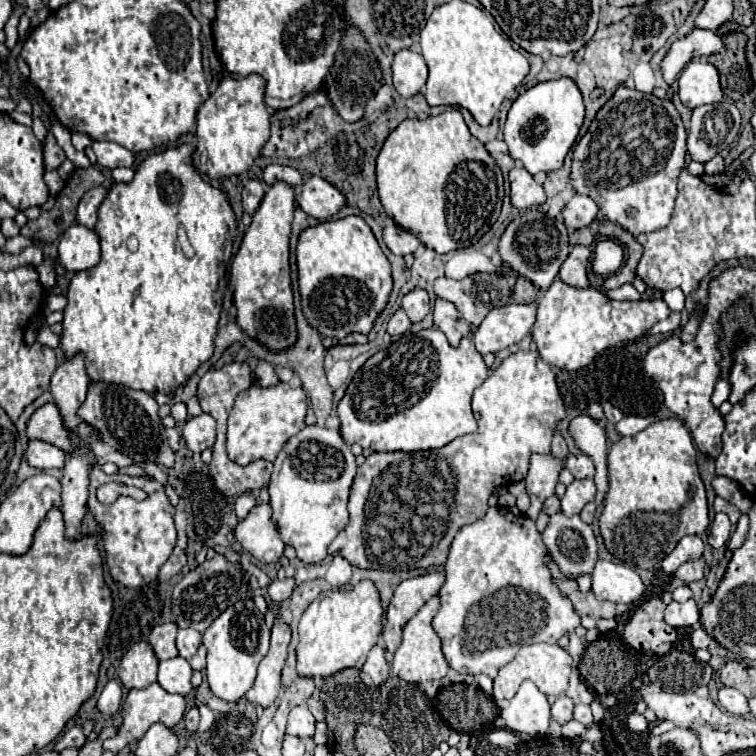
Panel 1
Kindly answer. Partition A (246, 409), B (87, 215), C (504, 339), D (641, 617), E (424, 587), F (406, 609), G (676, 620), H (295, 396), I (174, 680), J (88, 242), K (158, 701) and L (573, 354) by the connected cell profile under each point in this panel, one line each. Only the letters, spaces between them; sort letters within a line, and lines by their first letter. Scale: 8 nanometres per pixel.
A H
B
C
D
E F
G
I
J
K
L

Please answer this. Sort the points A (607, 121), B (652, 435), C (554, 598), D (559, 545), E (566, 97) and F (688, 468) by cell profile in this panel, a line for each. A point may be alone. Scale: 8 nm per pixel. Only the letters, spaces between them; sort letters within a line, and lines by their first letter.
A
B F
C
D
E

